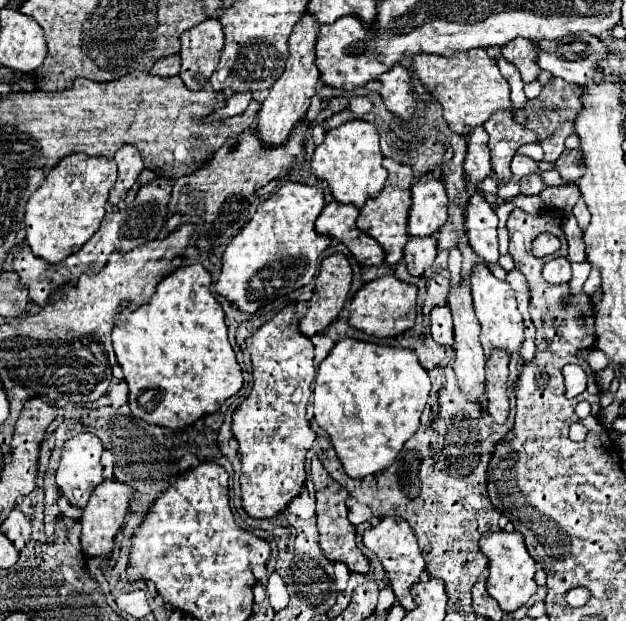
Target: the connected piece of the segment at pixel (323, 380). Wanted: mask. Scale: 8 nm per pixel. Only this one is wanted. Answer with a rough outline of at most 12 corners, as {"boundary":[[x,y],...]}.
{"boundary":[[342,338],[314,418],[350,478],[390,466],[418,430],[416,354]]}

